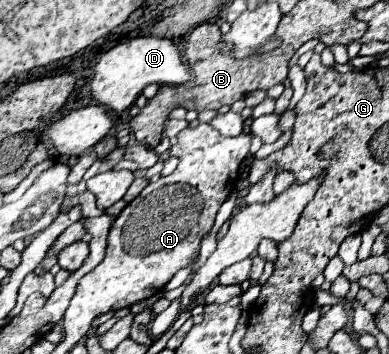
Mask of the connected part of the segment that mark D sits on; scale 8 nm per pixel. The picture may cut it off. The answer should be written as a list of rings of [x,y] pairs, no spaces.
[[[139,36],[129,42],[117,44],[99,58],[95,66],[95,76],[91,80],[91,92],[97,102],[117,112],[123,112],[135,102],[135,98],[147,84],[163,86],[163,84],[183,84],[187,80],[189,70],[181,60],[181,52],[175,42],[157,36]]]

